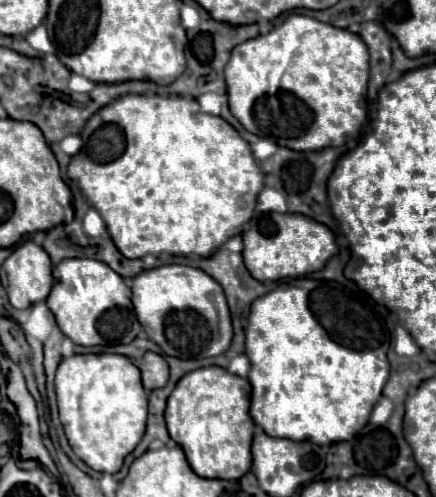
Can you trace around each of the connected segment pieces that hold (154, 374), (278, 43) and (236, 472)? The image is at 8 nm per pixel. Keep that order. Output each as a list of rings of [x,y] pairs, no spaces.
[[[146,352],[140,360],[136,360],[136,366],[140,368],[142,382],[148,390],[162,388],[168,382],[168,364],[160,354]]]
[[[290,14],[284,24],[275,26],[267,34],[238,44],[224,68],[228,86],[230,112],[240,124],[260,136],[288,142],[276,142],[290,150],[306,152],[328,146],[342,146],[352,136],[358,136],[362,122],[367,120],[366,98],[369,79],[369,52],[358,34],[318,22],[302,14]]]
[[[208,366],[182,376],[172,390],[166,406],[166,426],[170,438],[178,442],[192,466],[202,478],[238,480],[252,464],[250,442],[254,422],[248,414],[250,384],[246,378],[230,374],[224,368]]]

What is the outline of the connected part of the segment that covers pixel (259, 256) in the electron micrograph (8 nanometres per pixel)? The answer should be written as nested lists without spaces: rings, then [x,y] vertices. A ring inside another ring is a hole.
[[[278,212],[256,214],[246,224],[242,240],[244,240],[244,250],[242,250],[244,264],[248,272],[260,282],[298,278],[322,270],[324,264],[338,252],[330,228],[304,214],[278,214]]]

